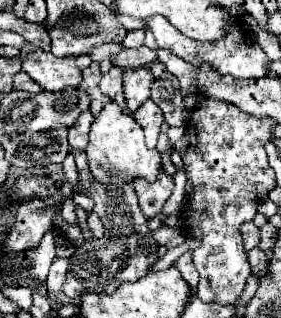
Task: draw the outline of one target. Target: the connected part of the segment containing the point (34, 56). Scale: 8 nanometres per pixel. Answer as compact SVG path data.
M31 44L31 52L21 52L21 70L29 74L43 90L63 90L67 86L77 88L81 84L81 70L71 56L53 56Z

